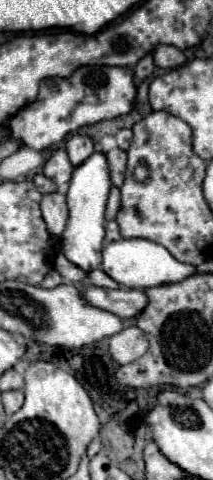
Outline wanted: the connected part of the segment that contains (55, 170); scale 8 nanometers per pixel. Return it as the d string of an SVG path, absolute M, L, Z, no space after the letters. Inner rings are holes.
M63 148L53 150L49 160L43 166L43 174L49 176L57 186L69 182L71 172L73 172L73 164L71 164L71 160L69 160L69 156L67 156L67 152Z

